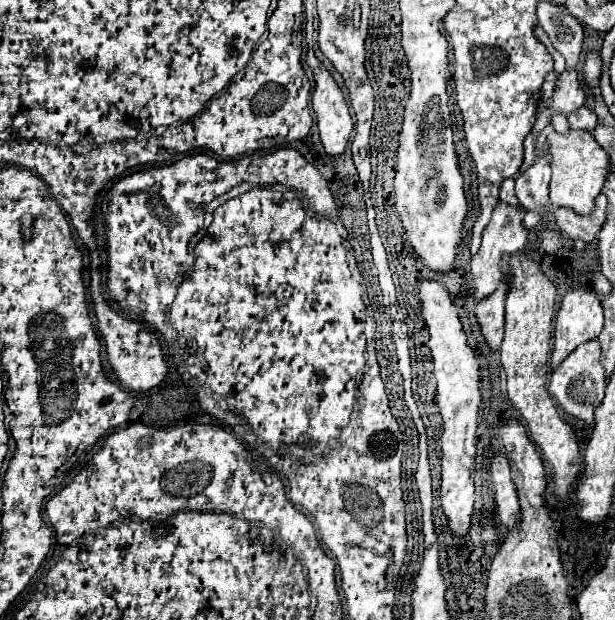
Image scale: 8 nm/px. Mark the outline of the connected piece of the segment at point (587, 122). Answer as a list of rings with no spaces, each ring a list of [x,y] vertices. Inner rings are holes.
[[[582,106],[580,110],[574,110],[572,114],[568,114],[568,124],[570,124],[572,130],[588,130],[588,132],[592,132],[596,122],[598,122],[596,114],[586,106]]]

